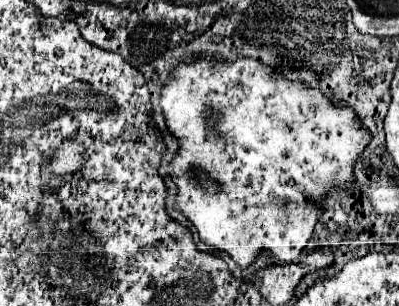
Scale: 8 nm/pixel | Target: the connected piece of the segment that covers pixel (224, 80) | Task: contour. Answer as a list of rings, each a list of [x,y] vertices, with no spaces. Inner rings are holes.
[[[213,55],[213,57],[199,57],[193,63],[181,61],[171,71],[165,85],[161,87],[161,109],[163,109],[167,131],[179,141],[179,153],[167,165],[167,173],[177,185],[175,209],[181,211],[185,215],[185,219],[195,225],[199,239],[203,243],[207,243],[209,247],[215,247],[219,251],[225,251],[241,269],[247,269],[261,253],[271,253],[271,257],[277,261],[297,261],[299,253],[305,249],[305,245],[309,243],[309,239],[313,235],[313,229],[315,229],[319,215],[325,211],[325,195],[333,189],[341,189],[341,191],[349,191],[349,193],[353,191],[353,183],[355,183],[353,165],[371,141],[369,129],[365,129],[365,125],[359,121],[353,107],[333,103],[329,97],[325,97],[321,93],[321,89],[309,87],[303,81],[289,81],[281,71],[271,71],[269,65],[255,61],[255,59],[249,59],[249,57],[225,61],[225,59],[217,59]],[[205,181],[215,181],[219,185],[219,193],[207,195],[203,189]]]

